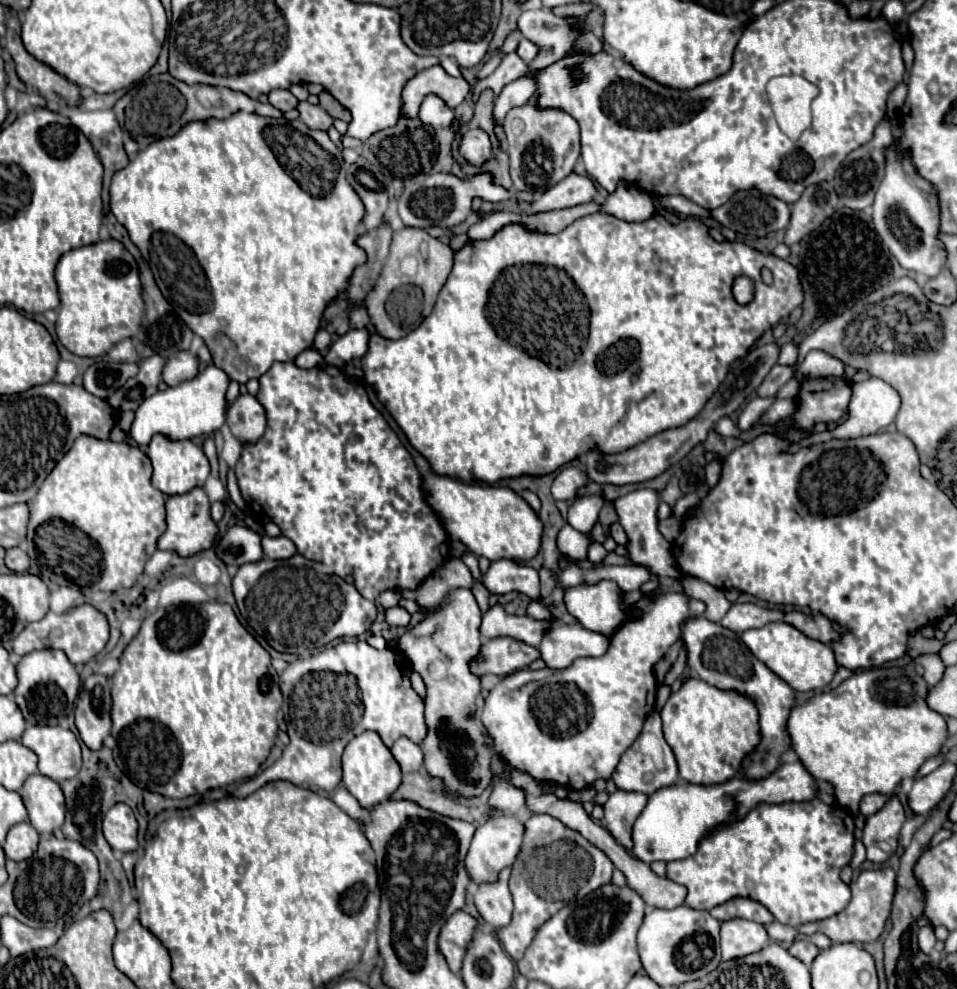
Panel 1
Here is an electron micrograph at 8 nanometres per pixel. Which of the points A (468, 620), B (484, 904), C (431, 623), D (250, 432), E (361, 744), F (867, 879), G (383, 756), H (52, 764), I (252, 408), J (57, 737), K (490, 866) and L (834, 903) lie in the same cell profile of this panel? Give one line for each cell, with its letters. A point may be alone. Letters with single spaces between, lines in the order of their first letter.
A C
B
D I
E G
F
H J
K
L

